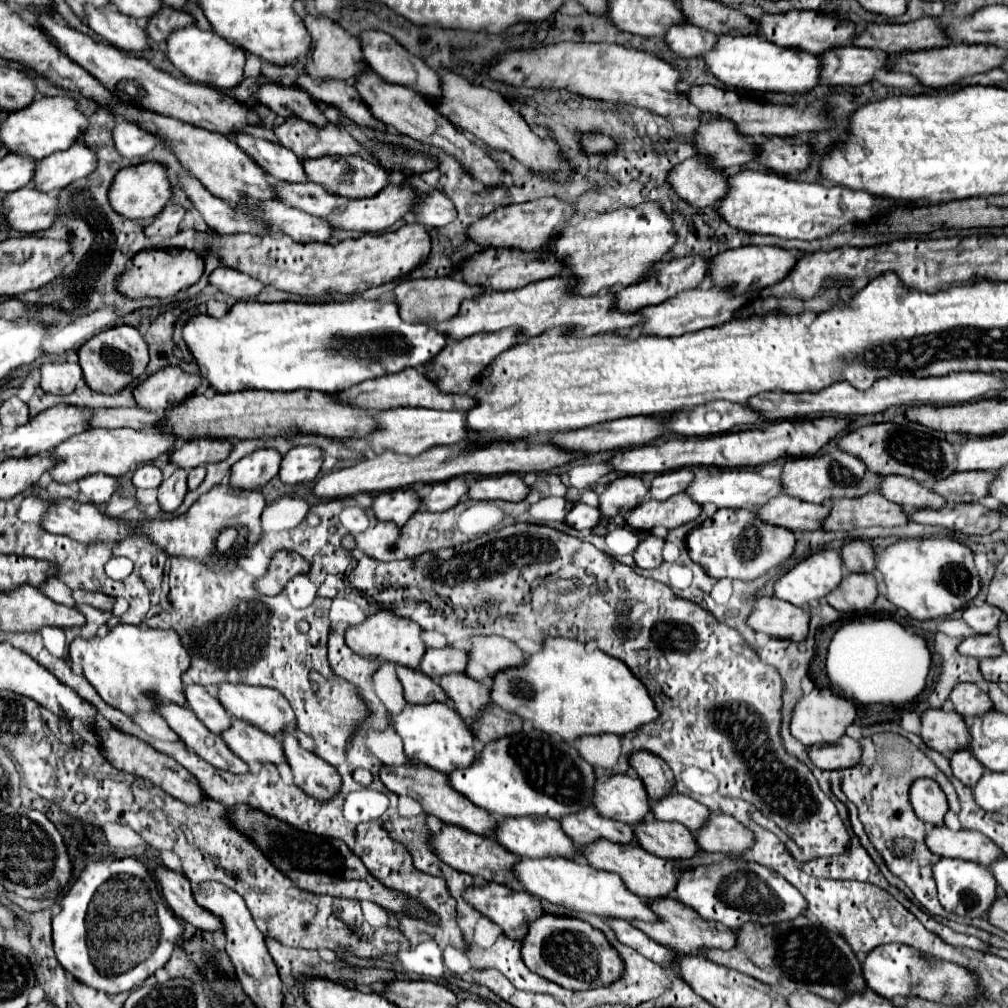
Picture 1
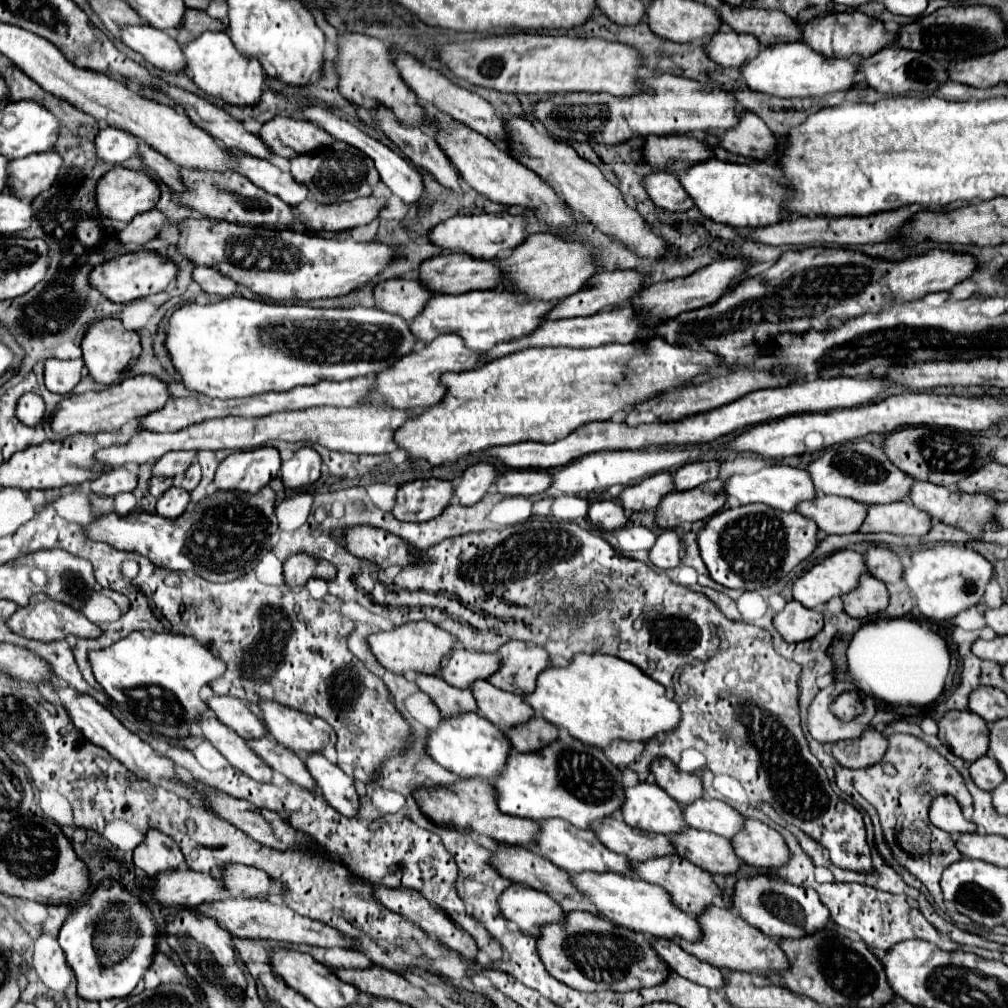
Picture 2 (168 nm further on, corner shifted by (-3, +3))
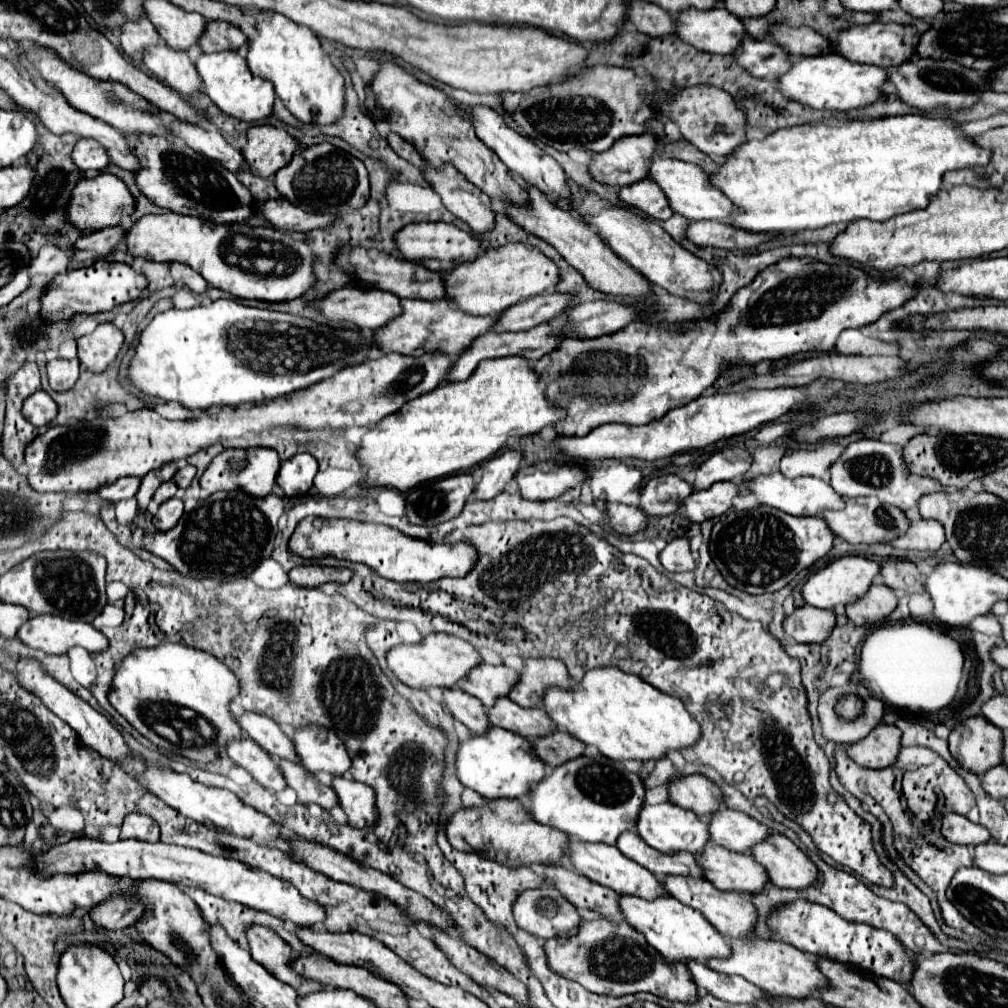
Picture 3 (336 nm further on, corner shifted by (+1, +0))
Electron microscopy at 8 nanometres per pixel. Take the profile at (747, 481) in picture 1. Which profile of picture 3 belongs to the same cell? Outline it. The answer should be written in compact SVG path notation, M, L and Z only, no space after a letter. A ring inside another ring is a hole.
M775 471L769 475L757 475L757 477L749 479L747 487L757 497L759 503L775 507L789 515L805 515L807 517L807 515L817 515L819 511L825 511L825 509L843 509L843 497L837 495L833 491L833 487L819 477L793 477L791 479L791 477L785 477L783 473Z

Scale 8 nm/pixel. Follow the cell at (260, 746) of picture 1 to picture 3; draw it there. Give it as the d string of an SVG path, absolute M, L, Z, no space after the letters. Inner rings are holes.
M281 759L279 769L281 769L287 785L297 791L297 797L301 803L317 803L323 809L331 809L337 805L335 791L331 791L331 787L323 785L313 773L303 769L303 765Z

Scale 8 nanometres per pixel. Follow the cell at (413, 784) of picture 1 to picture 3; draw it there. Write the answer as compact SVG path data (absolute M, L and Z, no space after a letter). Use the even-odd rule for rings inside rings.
M491 799L481 807L459 809L447 819L445 833L453 847L459 849L459 837L463 837L473 849L483 851L489 859L495 859L507 867L519 867L527 863L559 863L569 839L559 829L531 821L519 799Z

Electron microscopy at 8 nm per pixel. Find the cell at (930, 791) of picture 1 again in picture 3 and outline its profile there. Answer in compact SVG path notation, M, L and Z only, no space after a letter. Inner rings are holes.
M957 813L943 815L941 831L947 841L959 843L959 845L979 845L979 843L991 841L991 835L983 825L975 825L967 817Z

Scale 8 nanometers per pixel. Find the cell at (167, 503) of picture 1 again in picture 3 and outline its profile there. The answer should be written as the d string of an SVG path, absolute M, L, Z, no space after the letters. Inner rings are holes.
M173 497L171 501L165 501L165 503L159 507L157 515L153 517L153 525L155 525L159 531L169 531L171 527L177 525L177 521L181 519L181 515L183 515L183 501L177 499L177 497Z

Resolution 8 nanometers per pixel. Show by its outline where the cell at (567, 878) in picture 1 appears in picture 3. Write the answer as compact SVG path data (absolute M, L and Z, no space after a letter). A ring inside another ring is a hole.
M621 895L619 897L619 909L625 917L625 921L643 933L647 943L655 947L667 961L689 961L689 959L701 959L707 961L711 957L729 957L731 949L727 945L727 939L695 909L689 905L683 905L671 895L661 895L657 899L639 899L635 895Z

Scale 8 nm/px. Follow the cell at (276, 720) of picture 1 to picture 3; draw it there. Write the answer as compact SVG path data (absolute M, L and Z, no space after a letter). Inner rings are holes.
M317 725L295 729L293 745L301 765L311 773L327 771L335 777L343 775L351 767L351 759L345 751L343 741L339 741L339 737L331 731L327 731L325 741L319 741L317 735L319 735Z

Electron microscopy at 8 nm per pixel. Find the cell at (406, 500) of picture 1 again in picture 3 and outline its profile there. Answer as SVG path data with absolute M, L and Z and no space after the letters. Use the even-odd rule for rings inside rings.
M457 473L411 489L405 495L409 523L433 527L457 517L473 493L473 487L475 481L469 473Z

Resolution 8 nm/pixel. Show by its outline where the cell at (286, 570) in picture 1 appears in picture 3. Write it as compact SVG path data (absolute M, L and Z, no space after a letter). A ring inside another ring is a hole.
M297 565L289 571L289 581L299 587L319 587L323 583L347 583L351 579L349 569L337 567L319 567L319 565Z

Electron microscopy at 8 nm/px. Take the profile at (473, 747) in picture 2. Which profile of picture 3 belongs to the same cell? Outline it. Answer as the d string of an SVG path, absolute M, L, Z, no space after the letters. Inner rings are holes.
M489 727L483 735L471 735L471 739L459 741L459 749L455 753L455 773L465 787L477 791L485 799L523 797L529 793L531 785L541 781L545 765L539 761L527 739L501 727Z

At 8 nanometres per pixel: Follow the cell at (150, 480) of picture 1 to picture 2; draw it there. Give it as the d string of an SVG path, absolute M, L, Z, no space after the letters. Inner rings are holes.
M153 478L151 480L151 494L153 496L161 496L165 490L169 490L173 486L173 478Z

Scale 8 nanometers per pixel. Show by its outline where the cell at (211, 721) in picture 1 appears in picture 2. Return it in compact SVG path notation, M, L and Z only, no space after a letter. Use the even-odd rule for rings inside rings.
M213 696L211 700L207 700L207 704L225 726L233 728L245 740L255 740L255 738L269 736L267 726L249 708L247 702L243 702L239 698L233 698L233 696Z

